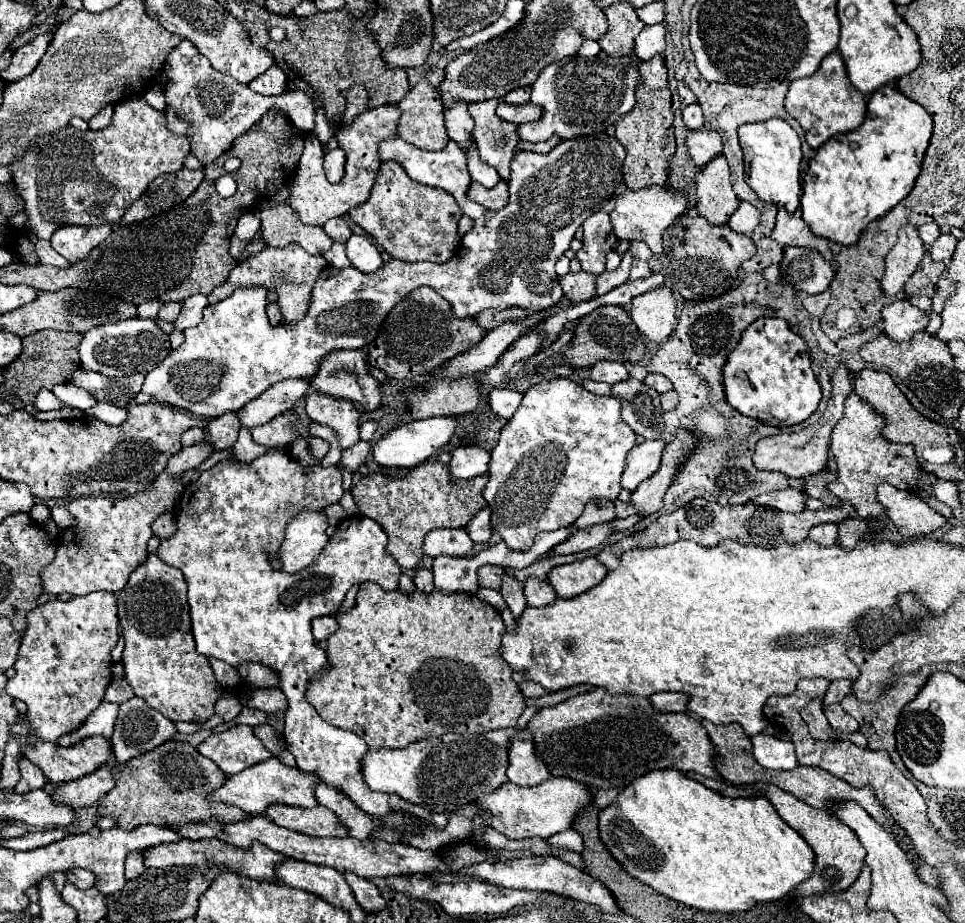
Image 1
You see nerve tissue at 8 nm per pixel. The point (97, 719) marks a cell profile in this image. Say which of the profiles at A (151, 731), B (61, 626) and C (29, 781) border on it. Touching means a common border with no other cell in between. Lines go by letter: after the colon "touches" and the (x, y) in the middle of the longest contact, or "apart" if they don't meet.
A: touches (115, 721)
B: touches (83, 721)
C: apart

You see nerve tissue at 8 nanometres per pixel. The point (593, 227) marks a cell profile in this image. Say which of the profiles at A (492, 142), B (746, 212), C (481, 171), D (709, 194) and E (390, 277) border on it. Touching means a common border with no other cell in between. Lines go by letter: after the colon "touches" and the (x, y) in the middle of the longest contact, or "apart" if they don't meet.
A: apart
B: apart
C: apart
D: apart
E: touches (589, 216)

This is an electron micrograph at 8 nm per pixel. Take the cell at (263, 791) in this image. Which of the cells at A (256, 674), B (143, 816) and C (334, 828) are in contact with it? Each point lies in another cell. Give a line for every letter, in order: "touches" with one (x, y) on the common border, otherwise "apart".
A: apart
B: touches (228, 802)
C: touches (289, 805)

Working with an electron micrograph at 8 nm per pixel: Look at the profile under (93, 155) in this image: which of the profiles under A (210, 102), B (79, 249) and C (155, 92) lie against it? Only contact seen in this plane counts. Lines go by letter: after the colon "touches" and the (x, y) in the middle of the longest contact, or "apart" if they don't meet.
A: touches (189, 143)
B: touches (81, 225)
C: touches (150, 104)

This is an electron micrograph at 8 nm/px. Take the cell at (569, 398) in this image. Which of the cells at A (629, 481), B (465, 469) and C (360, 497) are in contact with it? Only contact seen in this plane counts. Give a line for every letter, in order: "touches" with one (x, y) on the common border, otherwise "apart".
A: touches (625, 466)
B: touches (489, 462)
C: touches (484, 488)

